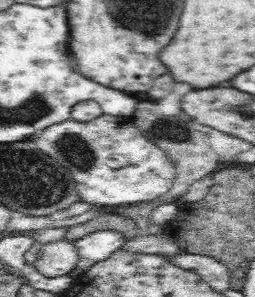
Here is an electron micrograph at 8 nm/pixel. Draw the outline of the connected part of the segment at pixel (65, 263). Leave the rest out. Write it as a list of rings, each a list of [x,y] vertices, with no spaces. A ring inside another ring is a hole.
[[[63,239],[62,241],[44,244],[38,253],[37,260],[33,262],[42,275],[48,277],[58,277],[69,275],[74,269],[76,254],[72,249],[71,242]]]

